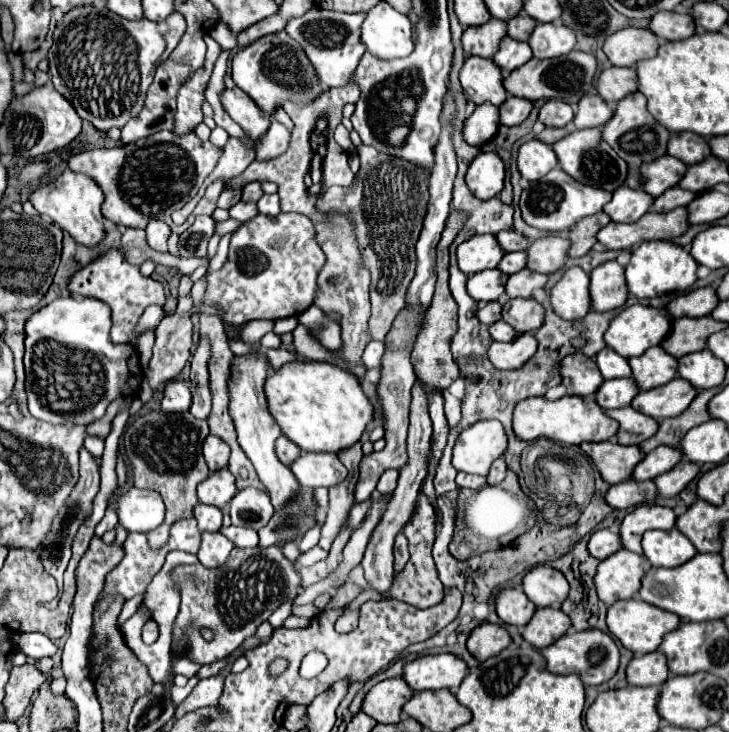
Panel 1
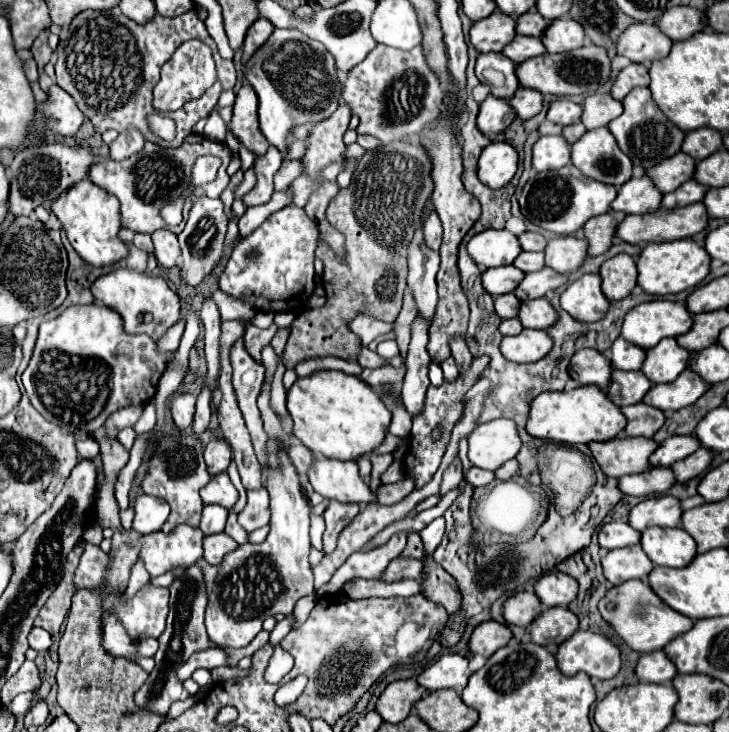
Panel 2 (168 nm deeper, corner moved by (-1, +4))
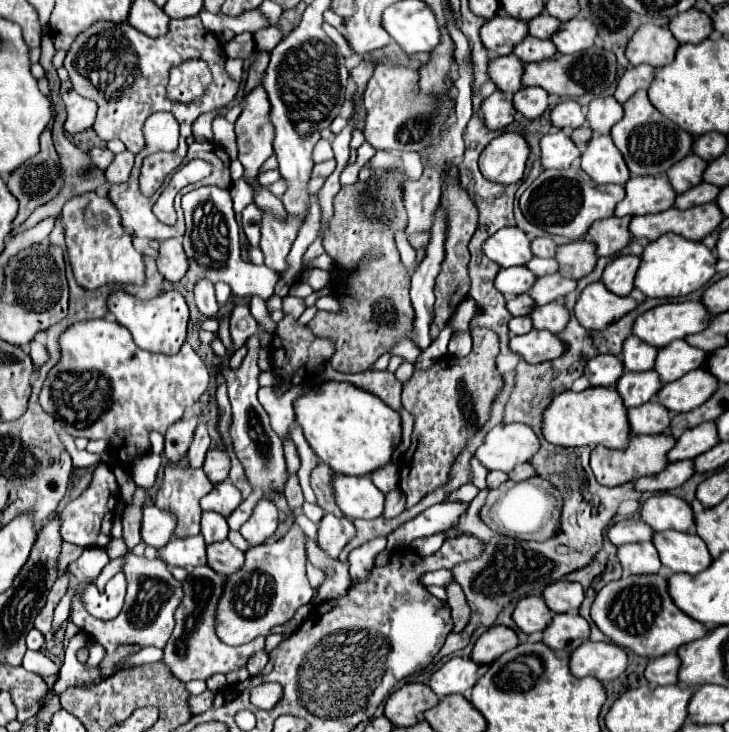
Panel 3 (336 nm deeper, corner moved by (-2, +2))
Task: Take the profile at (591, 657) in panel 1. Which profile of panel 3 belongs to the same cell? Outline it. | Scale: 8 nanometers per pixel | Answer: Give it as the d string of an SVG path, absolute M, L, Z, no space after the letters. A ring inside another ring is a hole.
M583 642L571 654L571 672L577 678L593 676L603 684L615 680L627 668L627 652L613 642Z

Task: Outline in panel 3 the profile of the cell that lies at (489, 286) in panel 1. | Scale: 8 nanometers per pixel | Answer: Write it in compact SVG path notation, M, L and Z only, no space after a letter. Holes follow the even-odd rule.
M515 266L515 268L503 268L495 278L495 286L505 296L519 296L529 292L535 280L537 276L527 266Z

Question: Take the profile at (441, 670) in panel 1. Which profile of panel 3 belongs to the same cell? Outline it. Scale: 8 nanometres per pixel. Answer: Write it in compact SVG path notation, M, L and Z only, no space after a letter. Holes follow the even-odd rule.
M451 658L429 680L429 686L439 698L447 694L465 694L477 684L477 664L465 658Z

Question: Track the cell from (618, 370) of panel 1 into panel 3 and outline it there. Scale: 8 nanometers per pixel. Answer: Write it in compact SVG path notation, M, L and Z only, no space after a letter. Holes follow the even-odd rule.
M629 336L625 340L623 346L623 366L625 370L633 370L633 372L645 372L645 370L653 370L655 366L655 358L657 358L659 348L641 342L637 336Z

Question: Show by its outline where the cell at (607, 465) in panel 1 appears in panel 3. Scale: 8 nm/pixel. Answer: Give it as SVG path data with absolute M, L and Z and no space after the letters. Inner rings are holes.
M645 434L645 436L631 436L629 446L625 450L611 450L611 448L603 448L597 446L591 452L591 468L593 474L597 478L599 484L603 486L621 486L627 482L635 482L641 476L649 476L649 474L657 474L661 472L669 460L667 460L667 452L675 446L675 438L671 434Z

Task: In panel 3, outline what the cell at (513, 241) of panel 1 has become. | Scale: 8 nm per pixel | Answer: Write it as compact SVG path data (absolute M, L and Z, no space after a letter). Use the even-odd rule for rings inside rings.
M535 238L531 242L531 250L535 256L541 256L541 258L555 258L555 252L557 252L557 244L551 240L551 238Z

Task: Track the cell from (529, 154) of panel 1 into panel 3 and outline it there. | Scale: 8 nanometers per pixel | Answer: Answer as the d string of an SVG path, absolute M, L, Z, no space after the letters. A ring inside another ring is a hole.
M549 132L541 138L543 168L569 168L581 156L573 140L563 132Z

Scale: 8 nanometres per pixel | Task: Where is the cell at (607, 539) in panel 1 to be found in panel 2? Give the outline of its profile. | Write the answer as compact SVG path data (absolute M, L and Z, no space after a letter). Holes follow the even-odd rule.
M608 522L598 532L598 544L604 550L614 550L620 546L640 544L640 534L628 522Z

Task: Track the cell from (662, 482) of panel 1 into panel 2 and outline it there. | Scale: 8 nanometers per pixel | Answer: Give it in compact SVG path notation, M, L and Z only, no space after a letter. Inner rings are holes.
M700 448L694 454L690 454L688 458L672 464L676 482L688 482L688 480L696 478L698 474L702 474L708 468L710 460L712 460L712 452L708 452L706 448Z

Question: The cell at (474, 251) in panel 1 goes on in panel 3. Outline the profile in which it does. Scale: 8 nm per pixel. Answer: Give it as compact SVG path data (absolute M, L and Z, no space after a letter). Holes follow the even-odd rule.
M517 226L501 228L493 236L489 236L483 244L483 250L489 260L497 262L501 268L521 266L533 258L531 242L523 230Z

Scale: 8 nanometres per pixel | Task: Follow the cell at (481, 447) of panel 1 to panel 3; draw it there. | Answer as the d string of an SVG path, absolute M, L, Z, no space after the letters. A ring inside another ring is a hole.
M499 424L487 432L485 442L479 446L475 456L489 470L511 472L517 464L529 462L539 446L539 438L529 426Z

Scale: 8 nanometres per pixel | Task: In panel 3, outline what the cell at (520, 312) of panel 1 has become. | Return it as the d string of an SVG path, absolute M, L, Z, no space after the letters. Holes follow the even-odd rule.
M551 302L551 304L545 304L545 306L537 306L531 312L531 320L533 320L533 328L559 334L569 322L569 312L567 312L565 304Z

